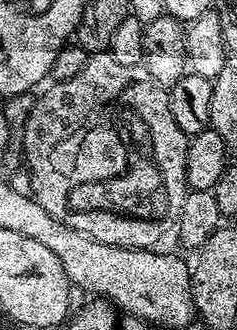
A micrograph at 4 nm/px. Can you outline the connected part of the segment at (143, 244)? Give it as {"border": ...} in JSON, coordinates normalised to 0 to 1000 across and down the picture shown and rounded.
{"border":[[[464,158],[392,164],[371,173],[367,191],[342,206],[342,218],[304,239],[236,245],[177,288],[148,300],[139,339],[122,339],[122,364],[105,376],[89,409],[97,427],[97,467],[114,476],[114,503],[131,512],[127,585],[257,679],[308,691],[325,703],[359,703],[392,727],[439,733],[464,745],[523,745],[565,758],[616,758],[667,748],[671,730],[705,709],[705,694],[734,688],[755,670],[755,648],[781,618],[785,594],[797,579],[789,536],[781,533],[781,485],[789,482],[793,409],[747,382],[717,327],[709,276],[671,258],[646,230],[629,230],[620,203],[591,194],[549,200],[544,194],[494,194],[477,182]]]}

